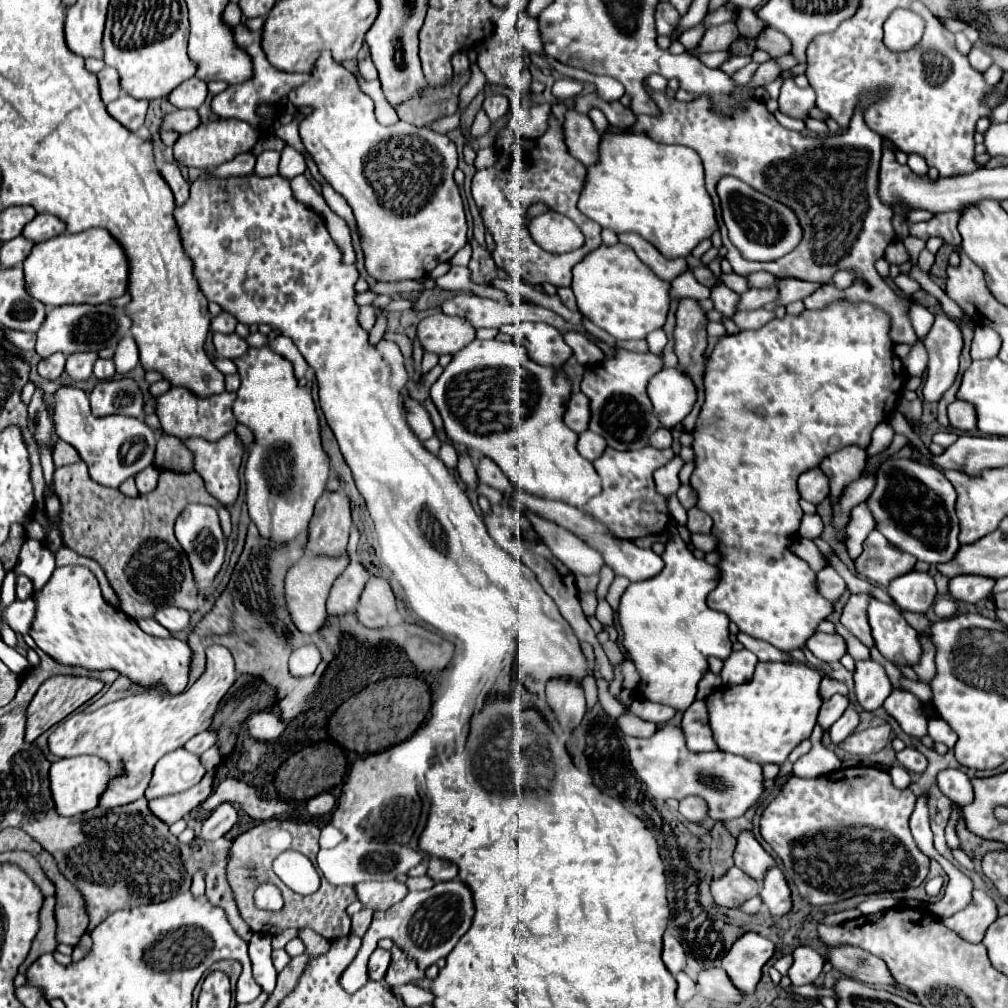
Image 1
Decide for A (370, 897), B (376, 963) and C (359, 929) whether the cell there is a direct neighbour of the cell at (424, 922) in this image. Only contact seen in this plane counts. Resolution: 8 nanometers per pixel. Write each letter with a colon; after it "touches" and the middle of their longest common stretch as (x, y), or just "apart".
A: touches (392, 905)
B: touches (368, 963)
C: touches (368, 925)

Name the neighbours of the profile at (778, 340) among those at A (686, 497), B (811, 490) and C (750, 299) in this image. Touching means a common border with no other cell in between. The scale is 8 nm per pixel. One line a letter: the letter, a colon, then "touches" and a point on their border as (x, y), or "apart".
A: touches (696, 493)
B: touches (799, 476)
C: apart

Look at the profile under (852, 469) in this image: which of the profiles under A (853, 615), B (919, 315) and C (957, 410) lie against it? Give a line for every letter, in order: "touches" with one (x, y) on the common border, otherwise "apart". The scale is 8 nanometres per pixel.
A: apart
B: apart
C: apart

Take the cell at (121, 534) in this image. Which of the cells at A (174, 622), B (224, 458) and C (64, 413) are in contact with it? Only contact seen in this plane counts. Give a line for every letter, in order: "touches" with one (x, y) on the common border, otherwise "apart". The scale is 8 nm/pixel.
A: touches (174, 606)
B: touches (206, 489)
C: touches (95, 480)

